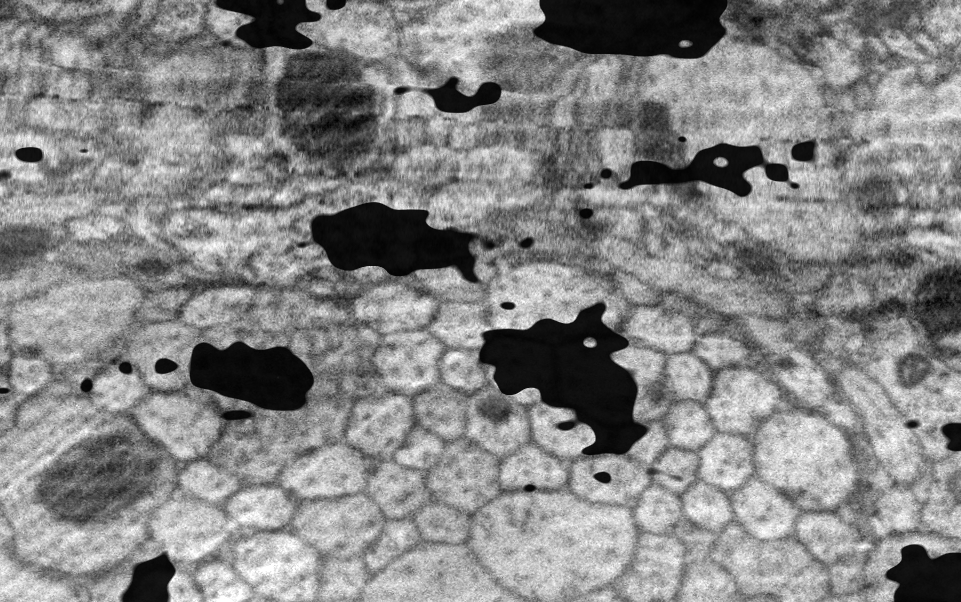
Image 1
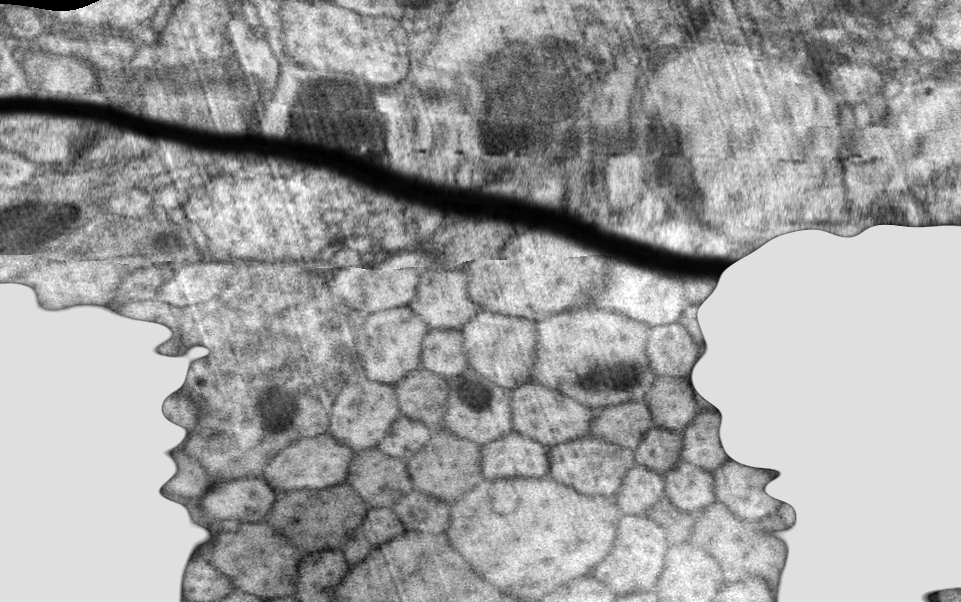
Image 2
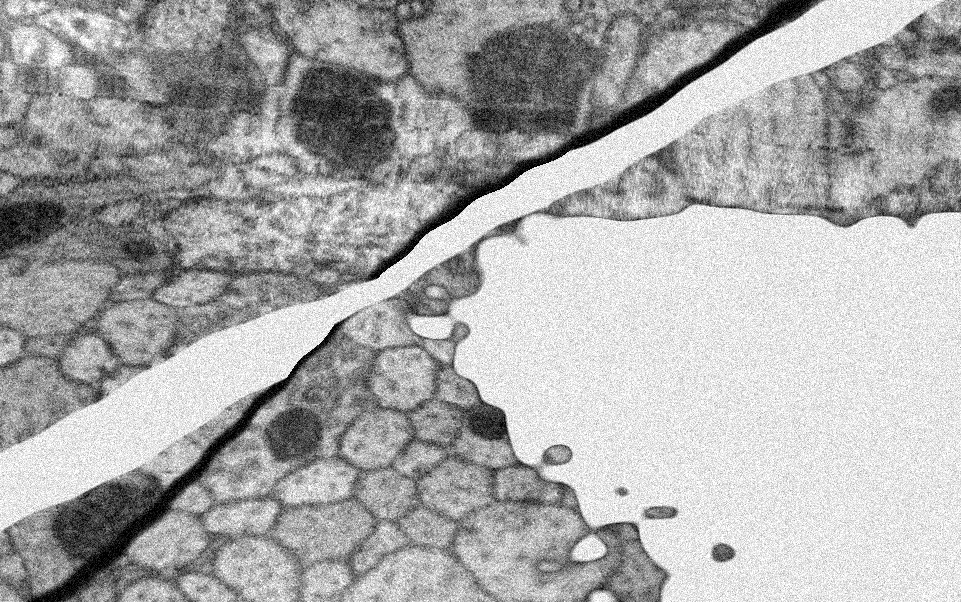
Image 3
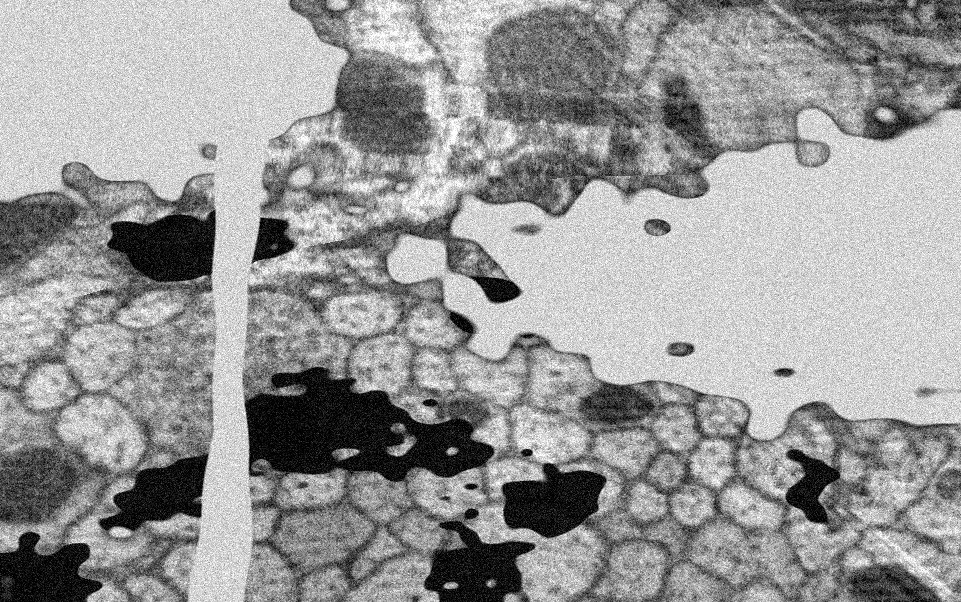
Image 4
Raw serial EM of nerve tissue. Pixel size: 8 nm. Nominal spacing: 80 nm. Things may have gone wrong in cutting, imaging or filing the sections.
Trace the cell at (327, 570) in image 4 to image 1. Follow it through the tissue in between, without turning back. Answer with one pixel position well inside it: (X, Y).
(341, 582)

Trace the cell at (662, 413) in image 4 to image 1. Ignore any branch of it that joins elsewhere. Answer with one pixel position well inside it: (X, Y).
(688, 426)

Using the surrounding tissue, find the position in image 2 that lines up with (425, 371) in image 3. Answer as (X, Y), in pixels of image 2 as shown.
(407, 336)

